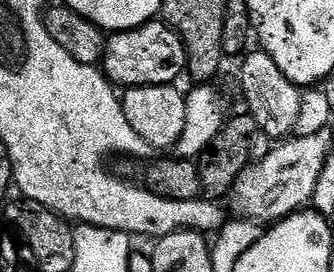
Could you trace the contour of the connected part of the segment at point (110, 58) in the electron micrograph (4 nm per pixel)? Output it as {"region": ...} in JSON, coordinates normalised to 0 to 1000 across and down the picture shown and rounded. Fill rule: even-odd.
{"region":[[[491,70],[443,74],[428,96],[341,118],[314,169],[308,261],[326,305],[365,327],[416,316],[518,316],[560,265],[560,184],[548,140]]]}

